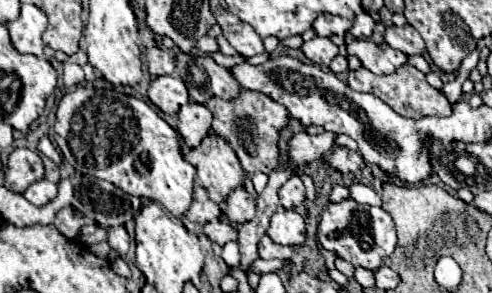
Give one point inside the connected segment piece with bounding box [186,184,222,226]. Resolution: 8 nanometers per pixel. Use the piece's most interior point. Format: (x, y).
(203, 210)

